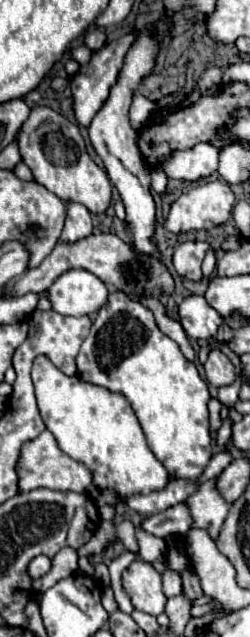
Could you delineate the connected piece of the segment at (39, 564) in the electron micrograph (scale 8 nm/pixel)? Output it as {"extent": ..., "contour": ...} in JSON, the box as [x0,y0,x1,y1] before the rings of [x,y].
{"extent":[28,556,52,578],"contour":[[[36,556],[30,564],[28,564],[28,574],[30,574],[30,578],[42,578],[44,574],[48,574],[48,570],[50,570],[50,566],[52,566],[52,560],[48,558],[48,556]]]}

